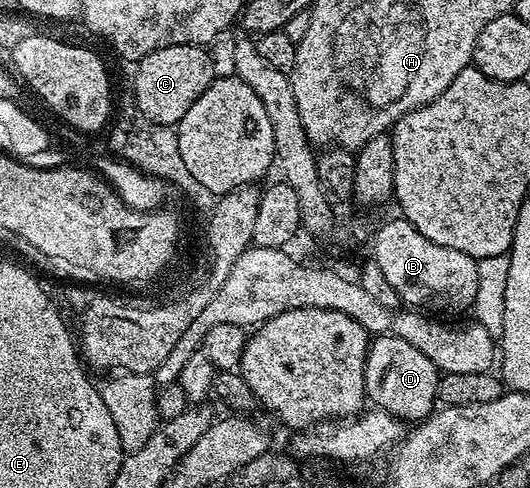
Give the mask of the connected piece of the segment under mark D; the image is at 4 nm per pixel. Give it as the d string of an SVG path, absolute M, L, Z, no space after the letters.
M378 334L368 344L365 369L367 397L374 406L399 420L418 423L434 412L440 376L438 367L427 355L395 334Z

